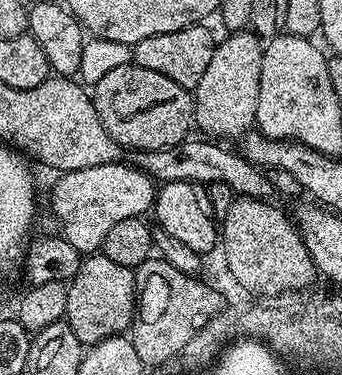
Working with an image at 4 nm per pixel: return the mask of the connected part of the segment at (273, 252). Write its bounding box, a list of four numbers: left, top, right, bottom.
[219,197,319,296]

